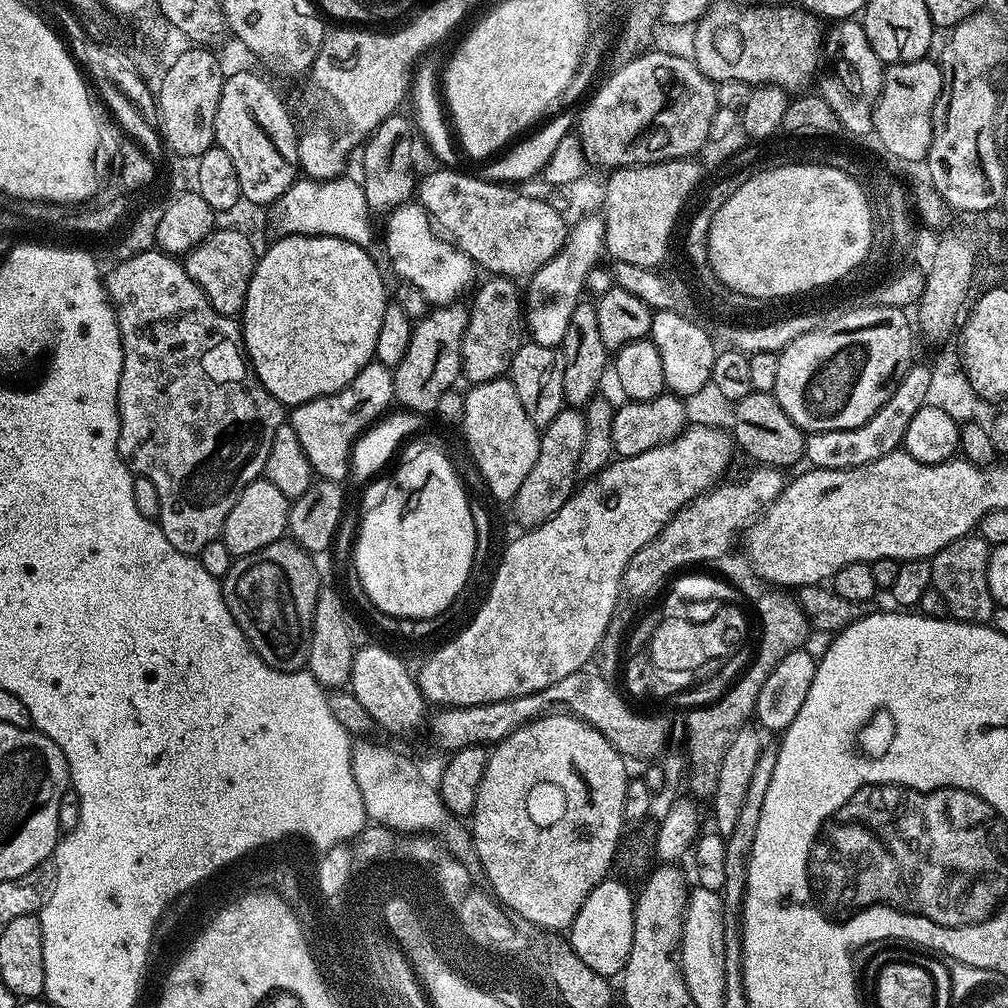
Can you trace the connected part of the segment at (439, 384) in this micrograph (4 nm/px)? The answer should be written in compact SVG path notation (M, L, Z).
M461 304L433 307L428 315L415 321L406 358L398 362L392 374L392 394L401 409L419 414L435 413L438 398L454 387L456 379L461 379L460 347L469 316L469 309Z

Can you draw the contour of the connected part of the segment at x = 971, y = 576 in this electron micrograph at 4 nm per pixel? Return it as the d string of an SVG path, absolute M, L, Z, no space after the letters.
M969 534L950 542L932 561L932 586L935 592L946 598L948 616L963 620L965 624L988 624L994 616L994 601L990 594L990 582L986 582L986 566L990 545L978 534Z

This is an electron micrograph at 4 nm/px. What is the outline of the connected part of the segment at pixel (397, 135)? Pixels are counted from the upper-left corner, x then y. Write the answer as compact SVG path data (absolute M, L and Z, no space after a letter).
M397 114L386 118L367 137L362 185L368 205L381 204L385 210L393 210L413 199L418 188L418 176L412 173L412 134L414 136L413 121Z

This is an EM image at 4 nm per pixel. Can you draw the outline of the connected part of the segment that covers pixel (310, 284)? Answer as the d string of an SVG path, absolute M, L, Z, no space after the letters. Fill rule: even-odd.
M282 236L268 249L263 249L257 259L256 269L250 278L250 290L246 294L244 311L242 313L242 331L244 334L244 350L251 363L252 371L270 390L274 399L285 406L305 404L319 396L329 396L342 390L356 377L367 364L373 363L378 342L378 330L382 326L382 314L386 314L386 306L390 303L390 292L384 289L384 276L378 265L372 261L371 251L367 247L360 247L354 242L346 241L342 237L330 236Z

